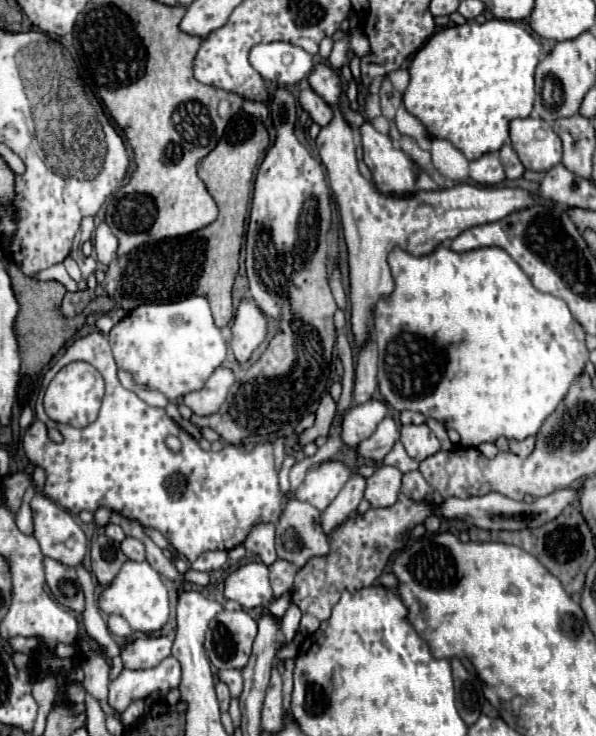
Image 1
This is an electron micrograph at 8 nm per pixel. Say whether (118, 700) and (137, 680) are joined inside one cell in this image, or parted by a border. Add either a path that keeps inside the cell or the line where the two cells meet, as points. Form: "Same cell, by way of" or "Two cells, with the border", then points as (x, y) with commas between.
Same cell, by way of (125, 690)

